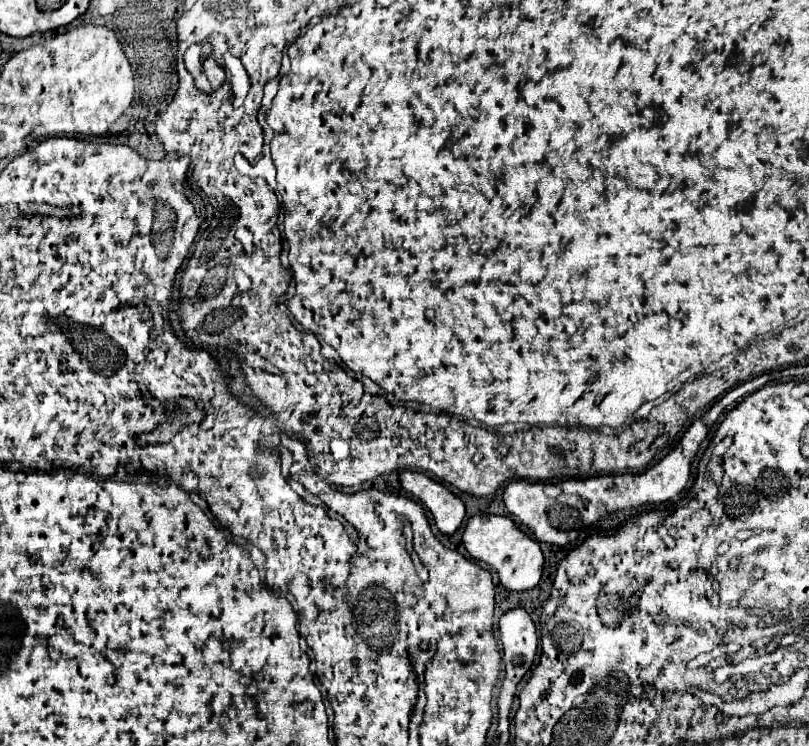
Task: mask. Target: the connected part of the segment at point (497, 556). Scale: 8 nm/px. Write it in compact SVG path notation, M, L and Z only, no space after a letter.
M473 516L467 522L465 534L463 534L463 544L467 548L467 552L489 564L491 568L495 568L495 572L499 574L501 584L507 590L515 590L515 592L523 592L523 590L531 590L539 584L541 574L543 574L543 552L539 548L539 542L533 540L531 536L523 534L511 518L505 516Z

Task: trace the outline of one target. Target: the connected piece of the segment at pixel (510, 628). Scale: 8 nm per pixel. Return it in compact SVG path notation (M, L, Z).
M513 608L499 618L501 632L501 660L505 664L505 678L497 696L499 710L511 710L513 694L519 680L529 670L537 652L535 624L525 608Z

